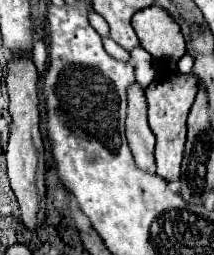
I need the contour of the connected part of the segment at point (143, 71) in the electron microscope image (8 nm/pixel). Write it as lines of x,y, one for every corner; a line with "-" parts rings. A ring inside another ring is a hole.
136,47
130,52
131,63
135,67
135,75
137,81
147,87
151,83
151,79
155,77
155,69
153,69
153,57
145,51
142,47

